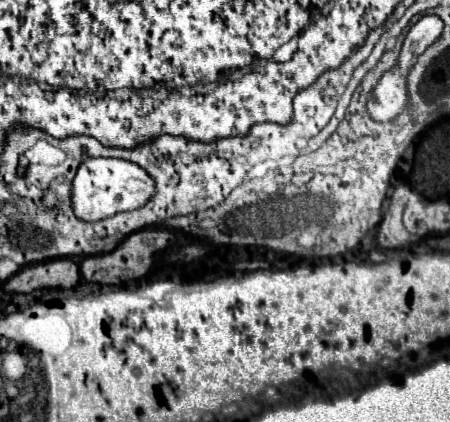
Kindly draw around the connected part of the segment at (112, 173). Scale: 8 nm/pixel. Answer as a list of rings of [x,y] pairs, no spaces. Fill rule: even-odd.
[[[90,158],[82,162],[72,186],[72,204],[76,216],[86,222],[96,222],[118,212],[142,208],[156,194],[154,178],[134,162],[118,158]]]

